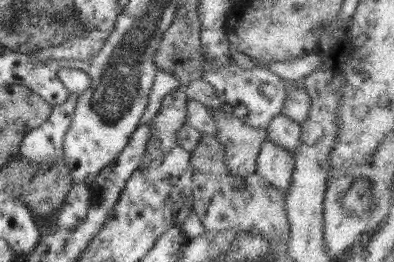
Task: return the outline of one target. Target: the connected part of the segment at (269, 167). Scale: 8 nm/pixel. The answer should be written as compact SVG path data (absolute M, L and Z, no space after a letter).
M266 140L258 153L255 170L269 183L286 192L290 186L294 163L293 153Z

